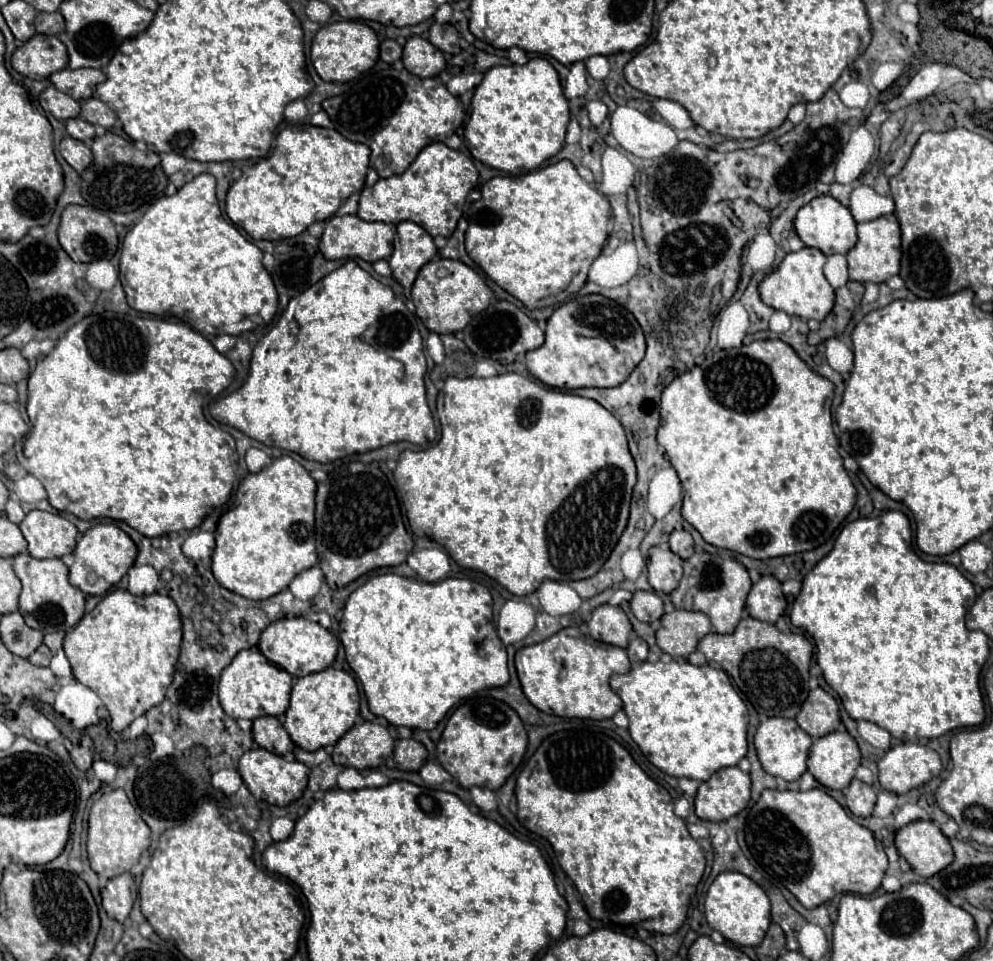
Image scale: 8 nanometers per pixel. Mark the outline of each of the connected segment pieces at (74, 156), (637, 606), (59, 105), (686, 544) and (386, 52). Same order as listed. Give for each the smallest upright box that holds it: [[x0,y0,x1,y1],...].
[[60,137,92,173],[630,591,664,623],[40,85,80,121],[670,529,694,559],[380,39,402,63]]

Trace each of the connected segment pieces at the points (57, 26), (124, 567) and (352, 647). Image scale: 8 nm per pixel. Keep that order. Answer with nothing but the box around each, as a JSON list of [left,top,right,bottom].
[[36,13,64,35],[70,525,136,595],[340,573,510,731]]

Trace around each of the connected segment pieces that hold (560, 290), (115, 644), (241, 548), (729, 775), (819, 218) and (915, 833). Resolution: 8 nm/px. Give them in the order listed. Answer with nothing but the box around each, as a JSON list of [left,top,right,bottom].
[[465,159,608,307],[64,589,182,731],[212,455,318,599],[694,767,750,821],[794,195,858,255],[894,821,954,877]]

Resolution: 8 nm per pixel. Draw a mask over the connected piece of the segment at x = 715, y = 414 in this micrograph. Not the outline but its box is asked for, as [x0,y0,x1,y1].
[656,339,856,559]

